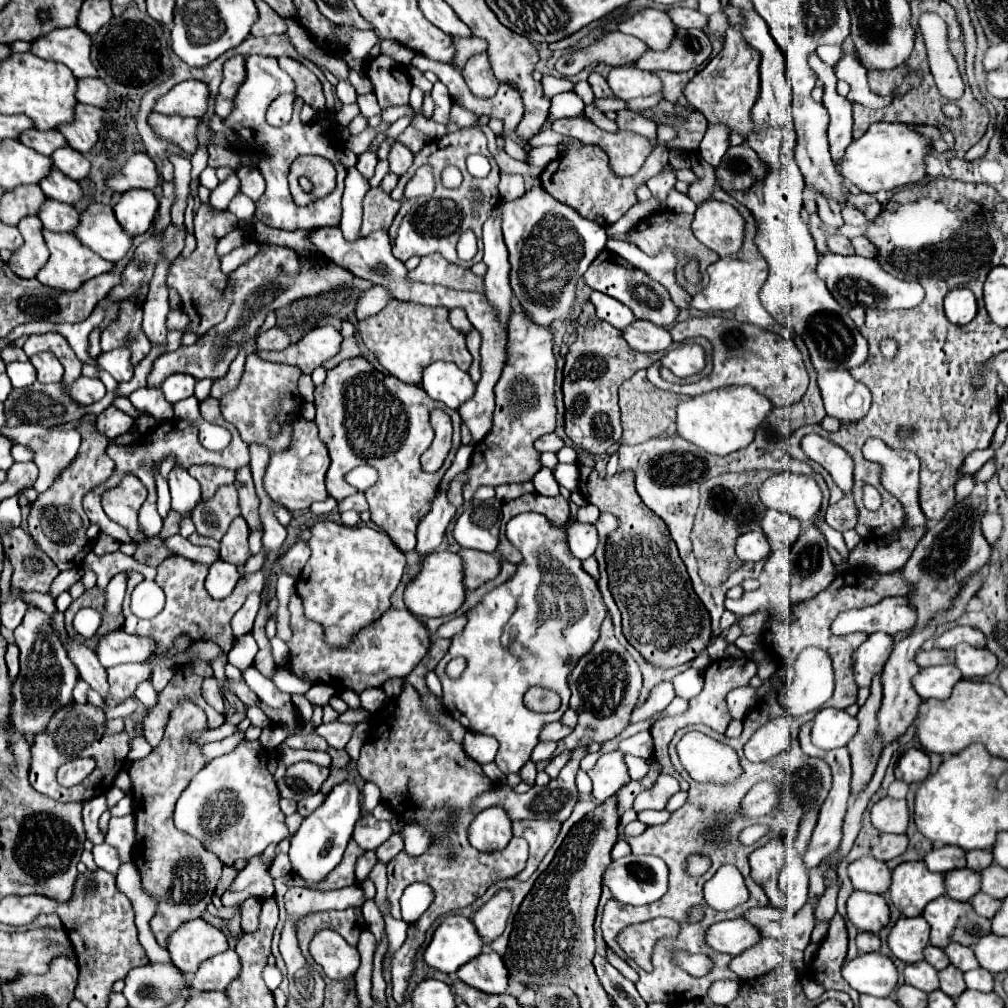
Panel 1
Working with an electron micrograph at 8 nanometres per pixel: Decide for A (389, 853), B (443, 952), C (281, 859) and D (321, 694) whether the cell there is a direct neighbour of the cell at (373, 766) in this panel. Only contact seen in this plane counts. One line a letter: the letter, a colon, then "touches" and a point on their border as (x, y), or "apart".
A: touches (394, 857)
B: touches (450, 912)
C: apart
D: apart

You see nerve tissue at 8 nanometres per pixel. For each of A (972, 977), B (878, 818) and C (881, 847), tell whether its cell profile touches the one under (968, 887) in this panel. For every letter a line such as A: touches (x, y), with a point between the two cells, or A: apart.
A: apart
B: apart
C: apart

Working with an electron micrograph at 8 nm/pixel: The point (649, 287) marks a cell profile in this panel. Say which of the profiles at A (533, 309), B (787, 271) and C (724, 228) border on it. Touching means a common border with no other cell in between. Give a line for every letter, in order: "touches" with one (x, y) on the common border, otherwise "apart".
A: touches (590, 263)
B: apart
C: apart

